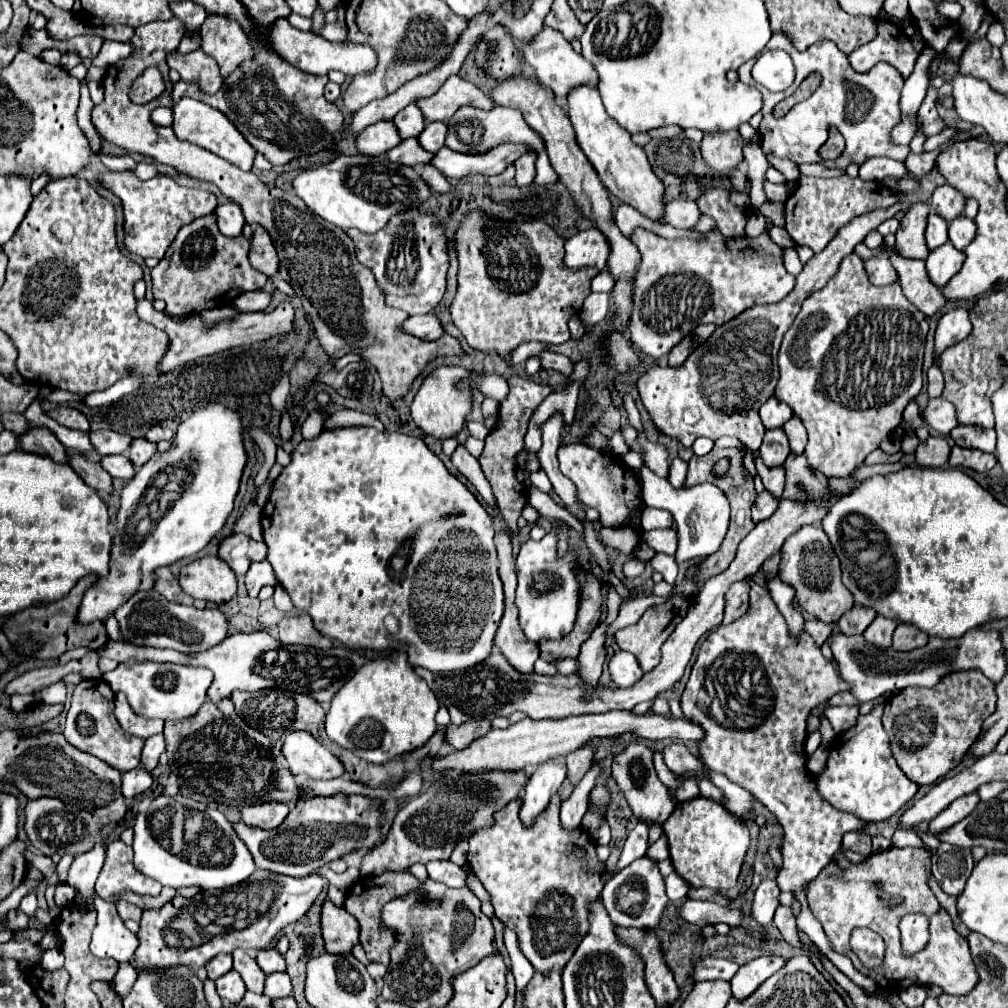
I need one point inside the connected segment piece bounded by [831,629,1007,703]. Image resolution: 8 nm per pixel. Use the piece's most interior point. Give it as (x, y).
(872, 672)

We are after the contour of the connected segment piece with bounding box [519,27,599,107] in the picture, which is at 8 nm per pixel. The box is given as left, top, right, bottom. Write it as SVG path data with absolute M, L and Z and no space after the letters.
M543 27L529 43L521 45L519 51L523 55L523 61L529 63L535 69L537 81L541 85L547 85L555 93L555 99L557 99L557 103L561 107L563 107L563 103L567 99L567 93L573 87L579 87L579 85L597 85L599 83L595 67L591 67L591 63L587 63L587 59L583 59L583 55L575 53L573 47L571 47L571 43L567 39L563 39L563 35L559 35L559 31L555 31L551 27Z

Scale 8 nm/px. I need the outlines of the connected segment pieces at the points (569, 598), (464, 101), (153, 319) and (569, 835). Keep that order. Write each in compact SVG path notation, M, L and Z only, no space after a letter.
M547 533L541 541L529 539L521 545L515 561L519 579L515 605L519 609L519 627L529 641L539 643L541 639L561 639L563 635L571 633L579 611L579 567L577 549L567 549L561 557L557 553L557 535L553 533Z
M457 75L449 77L435 95L417 99L415 103L419 105L419 109L423 111L423 115L429 123L451 119L451 115L455 115L455 111L463 105L473 105L479 109L495 107L493 99L489 99L479 87L475 87L473 83L469 83Z
M137 299L137 315L143 321L149 321L155 327L167 331L167 335L171 339L167 357L163 357L163 361L159 363L159 375L167 375L167 373L175 371L177 367L183 367L187 363L193 363L193 361L201 359L201 357L207 357L207 355L215 355L215 353L221 353L227 349L238 347L249 349L249 347L255 347L258 343L267 341L271 337L289 335L293 331L293 311L289 309L289 301L283 301L271 313L263 313L263 311L257 311L257 313L241 313L233 321L217 323L211 329L207 329L197 315L189 317L185 323L175 323L163 311L155 311L153 305L151 305L151 301L147 301L147 299Z
M553 795L547 809L533 821L533 825L527 827L519 817L521 797L513 799L501 811L497 811L497 815L493 815L493 825L471 833L467 853L471 871L481 879L491 897L495 917L517 933L523 955L543 975L547 975L553 967L563 969L567 959L571 959L575 953L575 947L581 943L583 935L587 935L587 903L591 903L591 899L599 899L603 889L601 873L605 871L605 863L597 859L593 837L581 827L575 831L563 829L559 821L559 803L559 795Z

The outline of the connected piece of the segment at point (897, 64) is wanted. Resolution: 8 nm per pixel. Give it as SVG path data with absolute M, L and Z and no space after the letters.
M877 21L877 37L851 53L849 63L855 71L865 73L873 65L885 61L907 79L915 67L917 57L919 53L915 51L911 39L905 35L901 25L891 21Z

